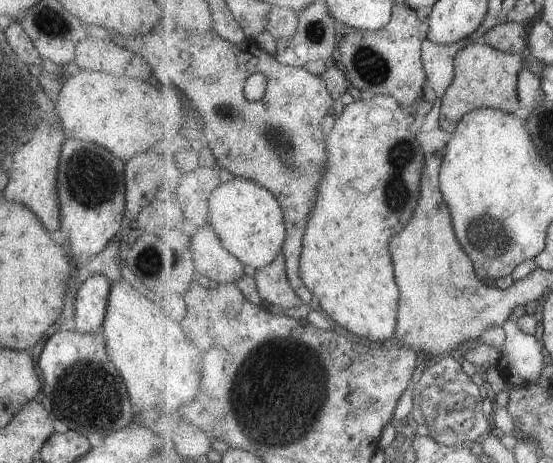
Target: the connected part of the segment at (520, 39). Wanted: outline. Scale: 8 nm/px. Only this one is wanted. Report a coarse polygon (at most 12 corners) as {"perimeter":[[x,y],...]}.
{"perimeter":[[517,20],[500,23],[483,42],[526,54],[529,34]]}

